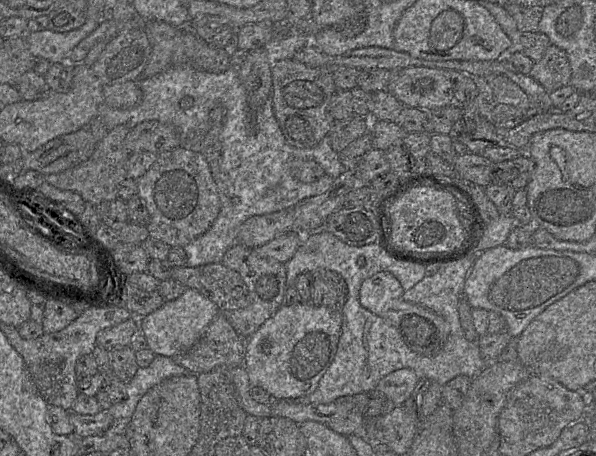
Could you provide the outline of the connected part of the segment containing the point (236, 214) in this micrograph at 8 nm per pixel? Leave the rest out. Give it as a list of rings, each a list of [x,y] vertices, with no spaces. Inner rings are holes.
[[[172,66],[157,75],[140,78],[139,86],[143,94],[139,105],[130,109],[117,109],[103,104],[99,116],[107,130],[118,125],[132,129],[141,122],[157,120],[173,124],[179,130],[184,144],[186,138],[193,133],[203,133],[205,137],[209,130],[210,111],[215,106],[221,104],[226,109],[221,132],[220,167],[223,175],[229,179],[227,196],[230,197],[231,205],[222,207],[212,226],[184,247],[187,267],[221,263],[227,250],[238,242],[239,227],[248,218],[294,209],[302,200],[325,193],[333,180],[347,171],[338,153],[333,150],[328,136],[309,149],[295,148],[287,143],[273,112],[272,93],[253,114],[238,68],[212,73],[189,66]],[[186,96],[193,99],[193,105],[182,109],[180,101]],[[296,159],[314,160],[326,174],[315,182],[303,183],[291,175],[291,162]]]

